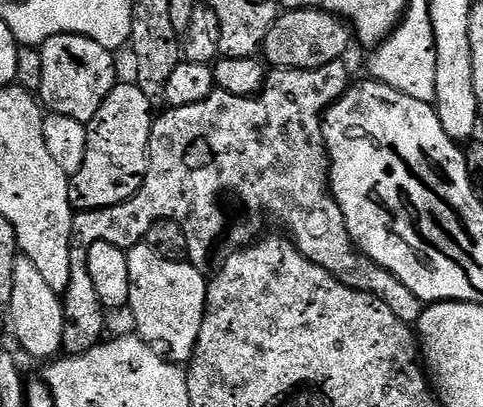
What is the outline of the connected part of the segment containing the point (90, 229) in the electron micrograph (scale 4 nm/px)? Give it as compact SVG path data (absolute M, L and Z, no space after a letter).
M341 60L319 66L315 70L275 68L266 75L265 86L256 96L236 96L230 92L214 90L207 98L203 98L203 102L195 102L195 106L169 108L162 116L160 113L153 122L149 169L141 189L122 204L74 215L71 282L63 294L66 326L62 349L69 354L90 352L96 344L102 343L106 335L107 310L103 302L99 302L99 294L95 294L95 285L91 283L85 257L95 242L111 242L111 246L128 250L144 241L145 235L157 220L174 220L183 226L183 234L187 237L188 263L208 273L216 269L230 252L254 243L266 231L265 215L268 212L286 228L284 231L288 239L297 245L297 249L308 260L323 266L323 270L356 292L366 292L379 298L379 302L389 307L399 322L416 326L426 305L410 288L403 286L395 274L361 252L347 230L343 210L339 210L331 191L329 151L325 149L321 121L326 110L350 86L349 68Z

